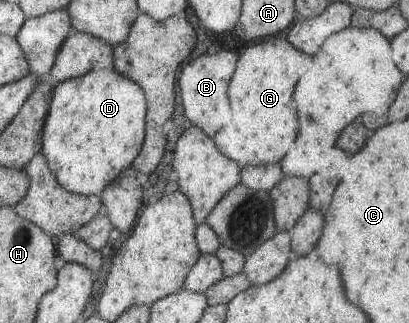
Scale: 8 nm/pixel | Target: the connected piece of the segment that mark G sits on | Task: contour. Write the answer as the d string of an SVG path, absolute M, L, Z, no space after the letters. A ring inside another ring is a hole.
M280 36L246 46L236 61L227 86L231 120L211 138L218 152L236 162L240 168L278 164L284 152L292 148L292 140L296 140L296 106L292 104L292 96L296 96L296 80L300 80L300 72L304 72L308 64L312 64L312 55L304 54Z

